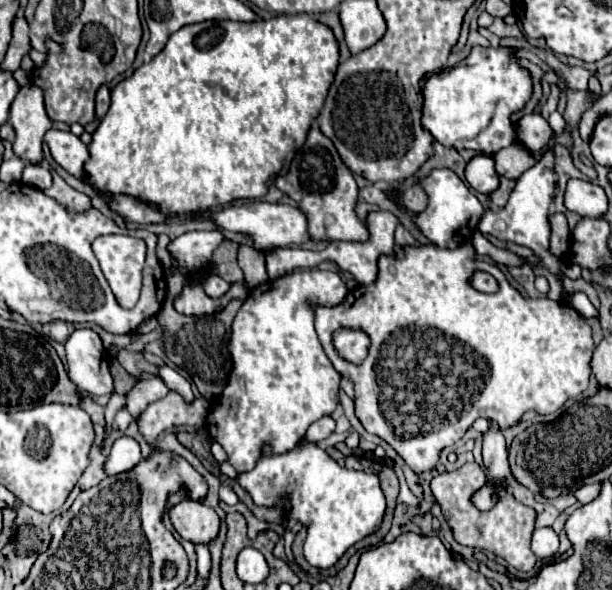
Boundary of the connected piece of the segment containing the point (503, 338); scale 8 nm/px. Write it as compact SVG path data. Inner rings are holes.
M472 241L456 249L406 245L402 257L380 255L378 279L348 291L340 305L316 305L314 325L336 371L354 381L356 417L362 427L390 443L416 473L432 469L438 453L446 445L456 443L478 417L486 417L502 429L514 427L530 409L538 413L559 411L566 399L580 395L588 387L590 379L594 343L584 319L564 301L552 301L548 297L524 299L496 263L478 259ZM478 269L496 277L500 283L498 293L478 293L468 285L470 275ZM340 329L360 329L370 337L370 353L364 363L352 365L338 355L332 335Z

